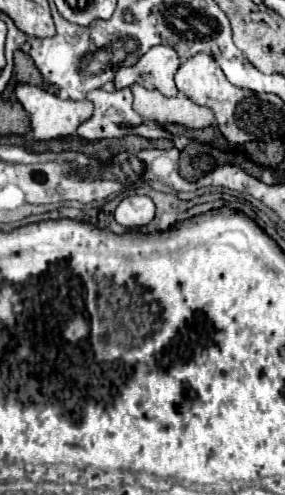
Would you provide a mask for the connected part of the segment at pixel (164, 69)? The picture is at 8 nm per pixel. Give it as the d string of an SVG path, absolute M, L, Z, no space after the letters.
M154 46L134 66L122 66L116 72L116 88L140 84L148 90L160 90L164 96L176 96L174 74L180 68L180 60L174 48Z

